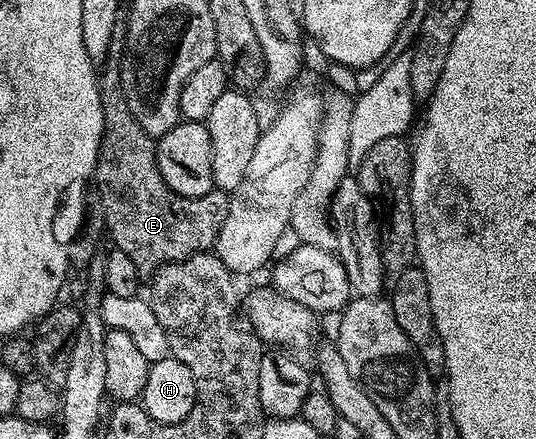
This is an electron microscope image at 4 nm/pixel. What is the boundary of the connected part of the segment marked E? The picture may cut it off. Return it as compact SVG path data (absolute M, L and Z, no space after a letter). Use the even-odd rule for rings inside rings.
M103 69L98 85L105 134L101 136L92 180L97 181L97 193L101 196L99 213L107 237L109 235L112 244L123 251L123 255L129 256L143 275L156 273L159 266L169 261L181 261L192 253L212 250L223 227L223 219L227 219L230 194L216 187L202 197L181 197L172 193L167 183L163 183L163 175L159 175L154 138L139 127L127 106L121 69L117 69L113 77Z

